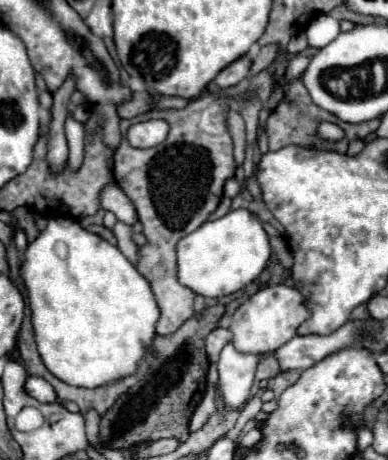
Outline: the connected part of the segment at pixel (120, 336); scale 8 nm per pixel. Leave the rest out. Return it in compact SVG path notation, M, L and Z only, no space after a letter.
M51 218L37 240L27 246L21 276L29 292L35 342L51 374L71 386L99 388L137 372L143 356L153 344L159 306L149 282L117 250L117 246L87 232L73 218Z

